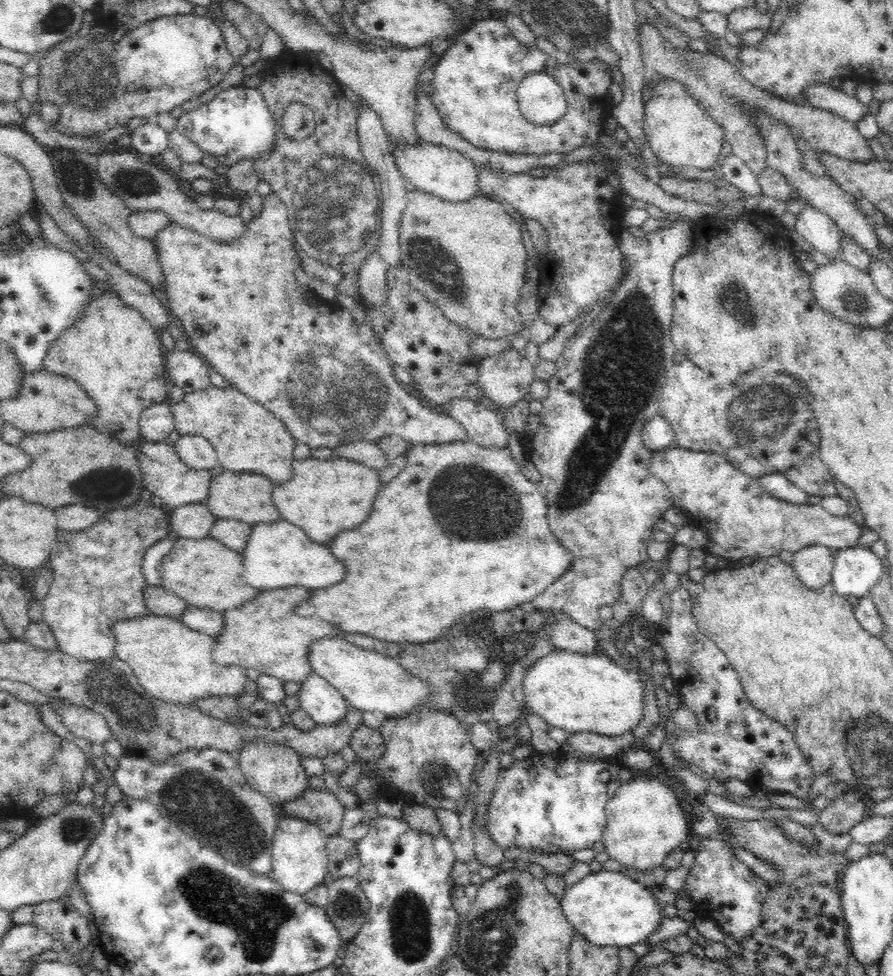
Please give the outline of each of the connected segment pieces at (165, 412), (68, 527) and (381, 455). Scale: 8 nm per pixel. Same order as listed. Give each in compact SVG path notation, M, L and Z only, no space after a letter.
M169 400L145 408L140 416L139 427L143 441L151 443L166 441L168 435L176 431Z
M68 504L53 510L55 512L58 530L81 532L100 520L101 514L96 507L82 504Z
M358 440L346 442L333 449L334 457L345 458L360 464L370 465L371 468L382 470L388 466L389 456L380 449L378 444Z

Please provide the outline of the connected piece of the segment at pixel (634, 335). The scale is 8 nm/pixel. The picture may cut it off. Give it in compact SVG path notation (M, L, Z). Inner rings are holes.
M664 219L662 220L662 228L663 229L652 231L649 234L648 240L642 241L636 239L634 235L629 234L627 230L620 231L620 250L625 258L627 258L626 276L617 289L614 290L610 302L594 320L594 323L590 327L582 329L579 333L573 333L568 340L564 342L564 350L562 350L560 356L555 361L557 371L548 381L549 395L541 400L542 408L540 412L540 423L535 432L526 435L526 432L523 429L530 414L527 400L522 399L515 405L512 404L512 406L509 407L501 407L500 405L493 403L490 398L486 396L480 400L482 405L490 410L501 410L502 414L504 414L503 425L506 426L507 432L516 432L516 434L520 435L520 438L524 438L523 441L526 445L525 455L527 459L534 462L535 467L538 469L538 472L540 472L540 481L538 481L537 484L538 489L542 491L542 495L547 499L548 521L551 522L552 528L556 530L556 536L560 536L560 540L564 540L564 548L568 549L568 552L572 553L572 557L575 558L575 564L572 565L572 568L568 568L568 570L560 576L559 580L556 580L546 592L542 592L542 595L536 596L536 599L531 603L536 609L551 609L566 613L574 622L578 622L580 626L586 626L586 628L592 630L600 629L602 626L602 619L598 618L598 608L600 608L600 606L613 607L614 602L620 599L621 581L623 580L624 573L628 569L642 565L647 570L656 569L656 571L664 571L663 564L655 563L649 558L647 544L653 536L653 531L656 528L657 522L662 520L666 510L673 507L674 500L672 500L672 493L668 490L668 487L650 473L649 468L652 456L654 456L654 450L647 448L646 445L643 444L642 432L644 425L654 415L660 413L660 392L662 392L662 386L664 386L664 380L666 380L666 376L662 376L662 374L666 374L668 368L674 364L674 352L676 352L676 348L674 348L674 344L672 344L672 340L670 340L672 316L675 315L672 275L674 274L676 262L678 262L680 258L683 258L684 255L690 254L692 246L694 246L694 225L690 222L688 223L688 221L682 221L677 224L668 221L668 219Z

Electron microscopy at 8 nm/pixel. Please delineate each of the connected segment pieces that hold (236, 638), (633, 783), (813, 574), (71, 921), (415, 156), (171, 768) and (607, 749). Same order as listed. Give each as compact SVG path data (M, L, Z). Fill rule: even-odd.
M306 588L261 590L255 599L244 606L224 611L224 626L215 637L218 646L213 653L213 660L220 665L254 668L260 674L274 676L282 681L304 682L313 673L312 644L320 638L336 634L332 626L324 626L324 622L318 622L316 617L294 613L294 606L298 606L308 596L310 590Z
M652 776L652 778L633 778L620 784L616 790L616 795L607 803L605 808L607 823L603 830L603 838L600 840L601 849L604 850L608 858L616 860L624 868L632 870L650 870L661 866L666 855L674 851L682 840L690 838L688 836L688 814L678 804L678 798L674 794L674 782L664 780L662 776Z
M806 545L794 553L791 566L804 587L820 590L829 584L835 553L826 545Z
M66 894L58 900L33 905L31 924L63 942L65 948L77 953L90 944L91 934L86 917L80 915L68 898L69 894Z
M422 142L412 146L398 146L398 150L391 146L390 154L393 155L402 179L411 188L427 192L449 203L462 203L474 199L482 192L479 165L456 149Z
M216 748L188 749L160 762L125 754L118 759L118 768L113 772L114 782L125 797L156 805L188 836L196 837L203 845L216 849L228 860L234 860L254 873L263 873L264 876L271 874L273 838L279 818L274 803L248 786L235 754Z
M632 732L617 737L594 733L571 733L565 743L582 754L593 755L600 759L607 756L618 756L618 754L630 749L647 749L646 746L648 746L648 744L636 739Z

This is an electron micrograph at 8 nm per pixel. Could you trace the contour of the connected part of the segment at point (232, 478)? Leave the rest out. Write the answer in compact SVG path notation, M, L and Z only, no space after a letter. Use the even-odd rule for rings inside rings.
M218 468L218 476L212 482L210 498L204 502L216 519L236 520L248 524L274 524L283 518L272 500L274 483L267 477L254 473L239 473Z

